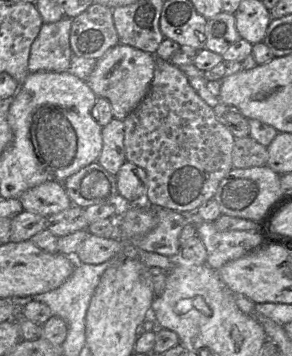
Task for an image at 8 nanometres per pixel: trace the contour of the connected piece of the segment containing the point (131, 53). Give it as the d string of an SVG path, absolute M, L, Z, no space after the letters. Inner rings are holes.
M118 43L96 60L96 66L85 82L97 97L110 102L114 118L124 120L147 95L155 66L156 55Z

